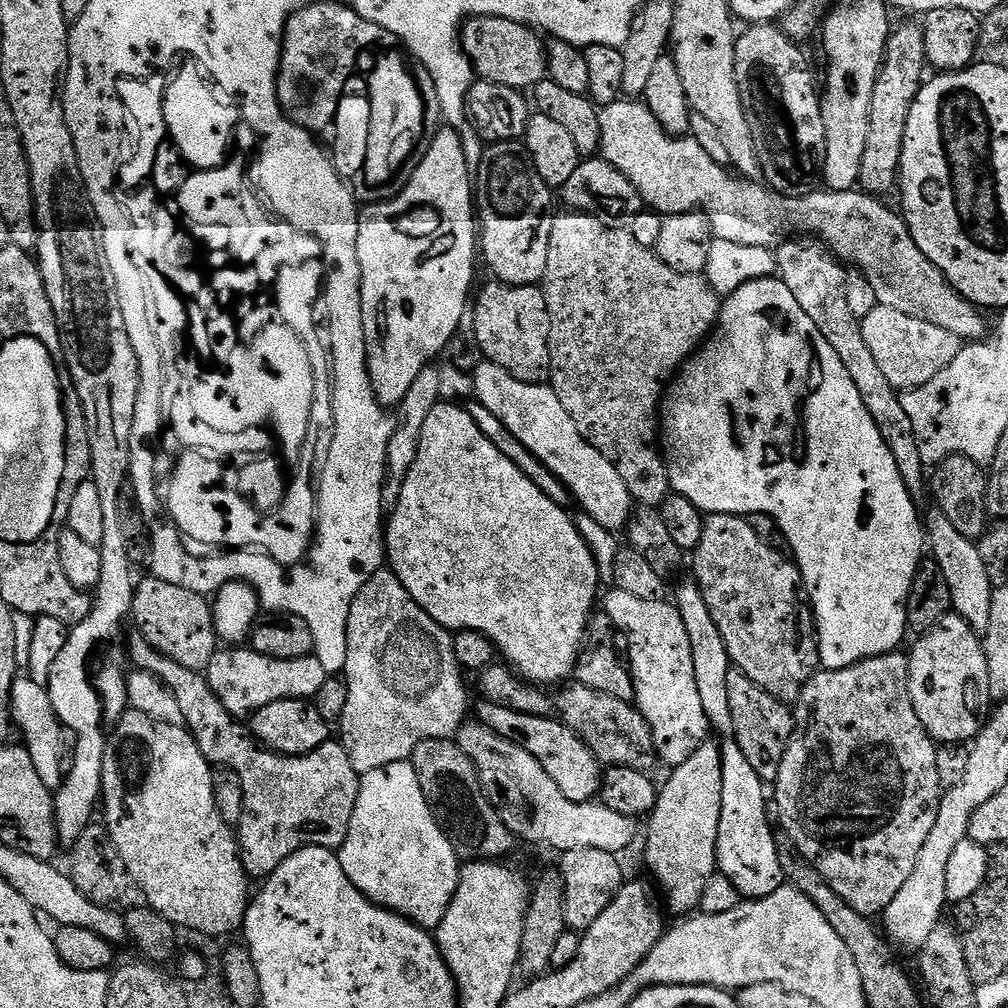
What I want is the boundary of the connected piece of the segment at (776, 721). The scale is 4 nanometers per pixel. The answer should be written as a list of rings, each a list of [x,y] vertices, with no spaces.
[[[733,666],[727,678],[728,693],[730,694],[730,714],[734,714],[735,740],[746,758],[750,758],[750,766],[760,779],[765,782],[775,782],[780,773],[782,758],[788,750],[798,724],[792,721],[792,712],[787,703],[774,698],[758,682],[754,682],[741,668]]]

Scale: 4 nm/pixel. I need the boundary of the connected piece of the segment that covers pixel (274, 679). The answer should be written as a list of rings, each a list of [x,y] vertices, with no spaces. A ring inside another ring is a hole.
[[[224,646],[210,658],[206,669],[208,685],[216,694],[218,700],[230,710],[230,714],[237,718],[251,717],[262,706],[270,706],[270,702],[279,700],[307,700],[311,701],[322,690],[322,682],[326,682],[329,672],[322,670],[322,662],[318,662],[315,654],[294,658],[293,660],[283,660],[282,658],[270,658],[252,651],[248,646]]]

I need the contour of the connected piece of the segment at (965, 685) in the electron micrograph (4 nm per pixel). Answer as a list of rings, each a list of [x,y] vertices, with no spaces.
[[[949,614],[938,622],[929,632],[923,633],[920,640],[913,646],[908,657],[908,689],[910,698],[914,702],[914,710],[922,722],[922,726],[929,732],[937,745],[958,742],[966,744],[976,739],[982,727],[982,719],[976,713],[976,695],[983,688],[989,687],[988,656],[984,653],[981,637],[965,620],[955,614]]]

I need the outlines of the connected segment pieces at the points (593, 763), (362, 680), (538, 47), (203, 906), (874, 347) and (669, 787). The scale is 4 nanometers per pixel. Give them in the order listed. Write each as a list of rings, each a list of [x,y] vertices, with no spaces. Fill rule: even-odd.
[[[482,703],[478,719],[481,724],[490,726],[494,734],[522,746],[522,750],[530,750],[538,762],[558,782],[558,790],[570,802],[586,804],[595,801],[600,795],[600,782],[602,779],[602,765],[598,757],[592,752],[590,746],[574,730],[570,730],[562,721],[552,716],[531,716],[522,714],[505,705]]]
[[[391,570],[375,572],[370,578],[370,582],[366,582],[366,586],[362,586],[362,590],[358,590],[358,594],[350,606],[350,618],[346,626],[346,666],[342,676],[348,682],[348,697],[346,698],[346,710],[342,710],[338,721],[341,732],[341,736],[338,736],[339,743],[343,744],[344,749],[350,754],[350,762],[354,762],[356,772],[363,774],[370,770],[378,770],[382,766],[390,766],[394,762],[411,761],[414,750],[422,741],[447,740],[455,737],[458,727],[456,712],[463,710],[464,703],[468,700],[468,692],[464,689],[465,673],[454,652],[453,639],[453,633],[449,629],[434,622],[434,618],[430,618],[430,614],[426,614],[426,610],[422,610],[422,606],[418,606],[418,602],[414,602],[414,598],[410,598],[406,586],[402,586],[400,579]]]
[[[473,16],[464,21],[460,34],[460,45],[470,58],[472,71],[481,80],[498,82],[498,86],[510,86],[521,90],[535,89],[548,76],[548,49],[545,41],[540,41],[541,33],[533,30],[527,24],[520,24],[510,18],[501,16]]]
[[[125,711],[126,714],[116,724],[116,729],[111,729],[108,736],[108,749],[104,752],[104,787],[102,789],[102,816],[106,821],[106,827],[114,846],[118,846],[118,854],[128,867],[128,875],[138,887],[144,891],[147,907],[153,908],[162,918],[166,918],[171,924],[175,924],[177,929],[189,928],[192,932],[201,932],[204,936],[228,936],[231,932],[239,933],[244,923],[244,915],[248,912],[250,903],[250,891],[248,883],[250,877],[244,868],[244,863],[240,857],[240,845],[237,833],[233,825],[226,823],[220,817],[220,812],[216,809],[216,791],[214,790],[214,778],[212,777],[214,768],[208,763],[208,759],[202,754],[202,750],[194,742],[191,732],[187,728],[170,726],[166,722],[158,722],[154,718],[146,718],[146,714],[141,712]]]
[[[879,303],[870,314],[866,314],[860,321],[862,336],[866,338],[866,346],[870,346],[870,352],[878,361],[882,374],[886,374],[890,386],[897,390],[917,388],[934,374],[946,370],[954,358],[958,358],[962,347],[962,341],[950,330],[944,330],[942,326],[934,326],[922,318],[914,318],[910,314],[902,314],[902,310],[894,310],[890,306]]]
[[[705,742],[701,748],[694,750],[694,754],[690,754],[690,758],[686,762],[675,765],[671,769],[672,772],[668,776],[668,781],[662,784],[659,789],[658,797],[654,810],[647,817],[646,823],[648,823],[648,845],[644,848],[644,856],[648,859],[648,868],[652,871],[654,879],[660,883],[662,891],[668,895],[668,908],[669,913],[672,912],[684,912],[680,914],[692,914],[700,908],[702,898],[706,894],[706,886],[711,882],[712,877],[717,875],[718,869],[716,866],[716,851],[718,850],[718,822],[722,822],[722,754],[720,753],[721,745],[719,743],[712,744],[713,742]]]

